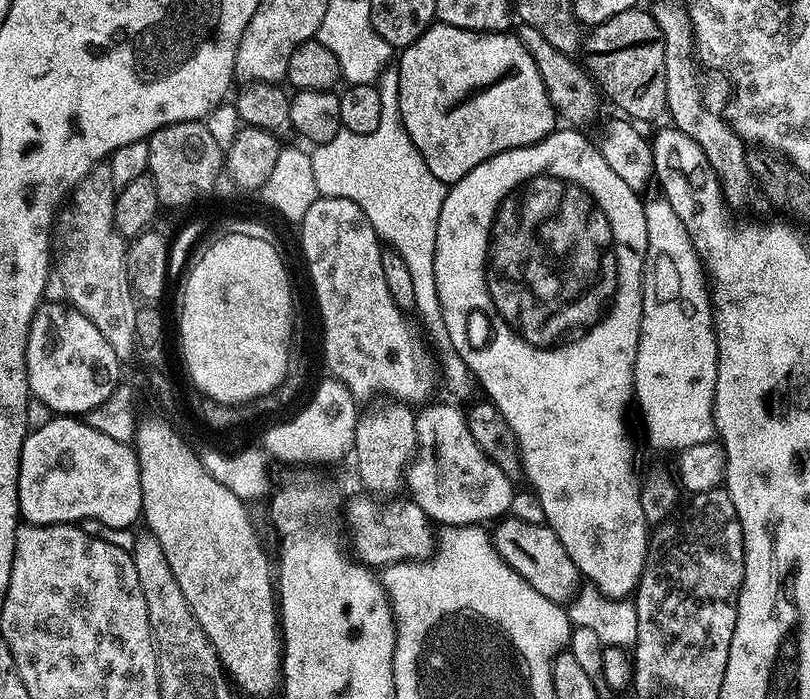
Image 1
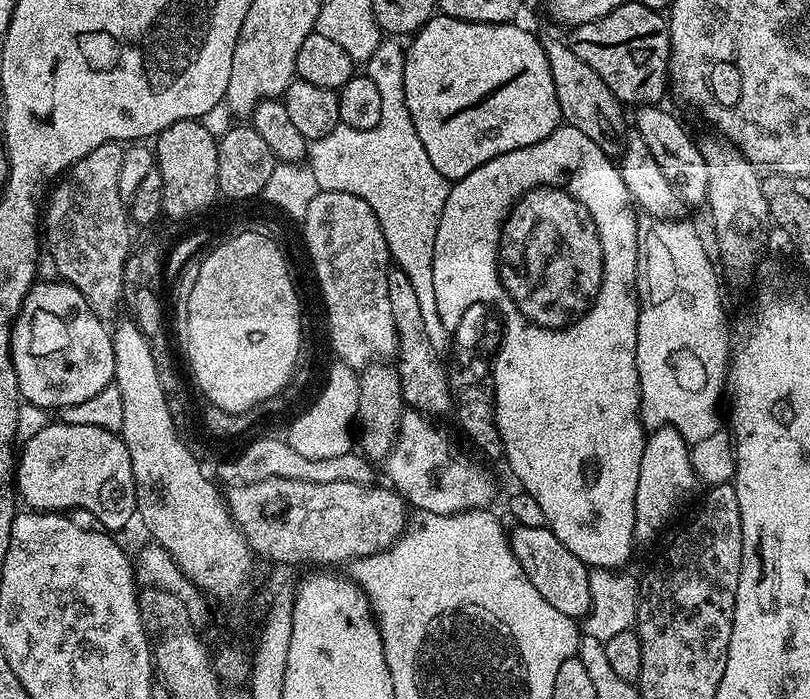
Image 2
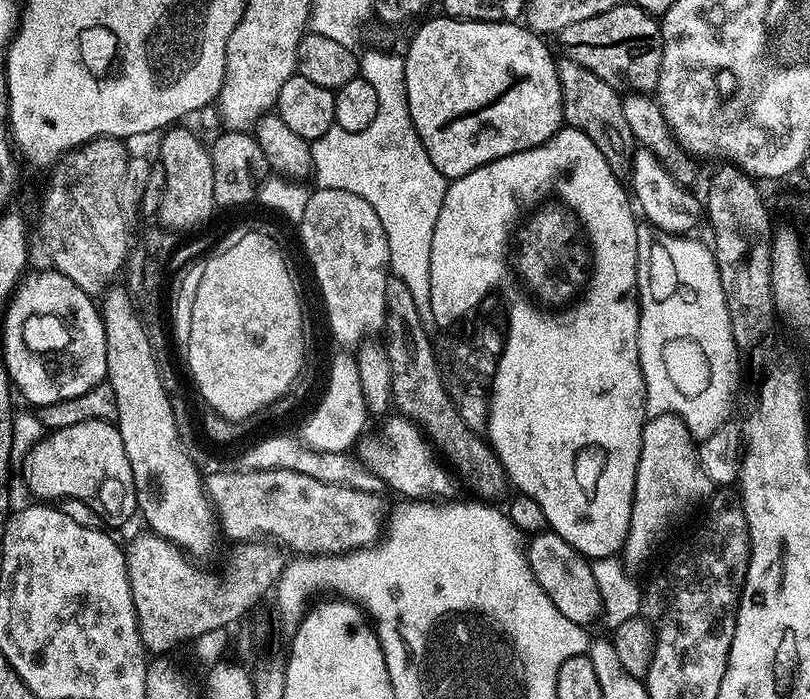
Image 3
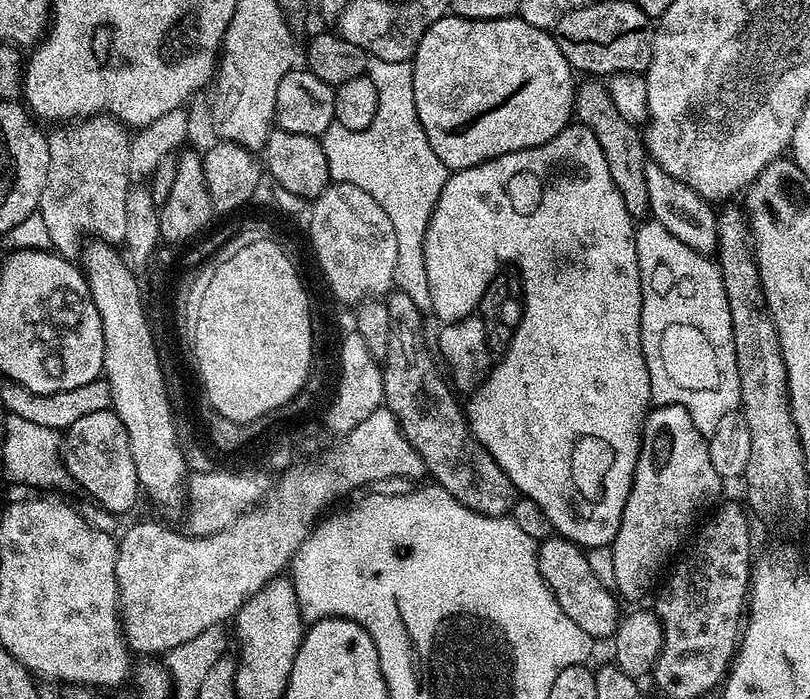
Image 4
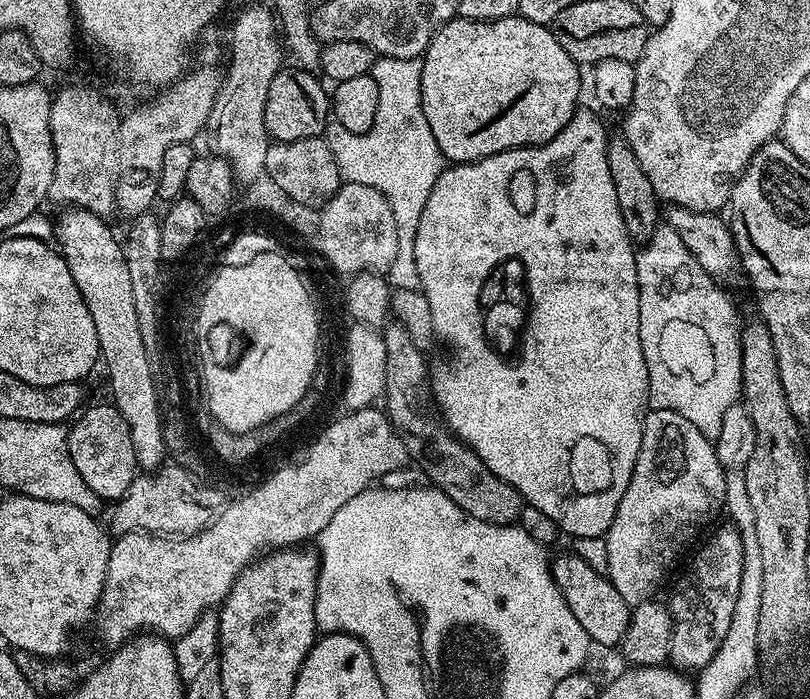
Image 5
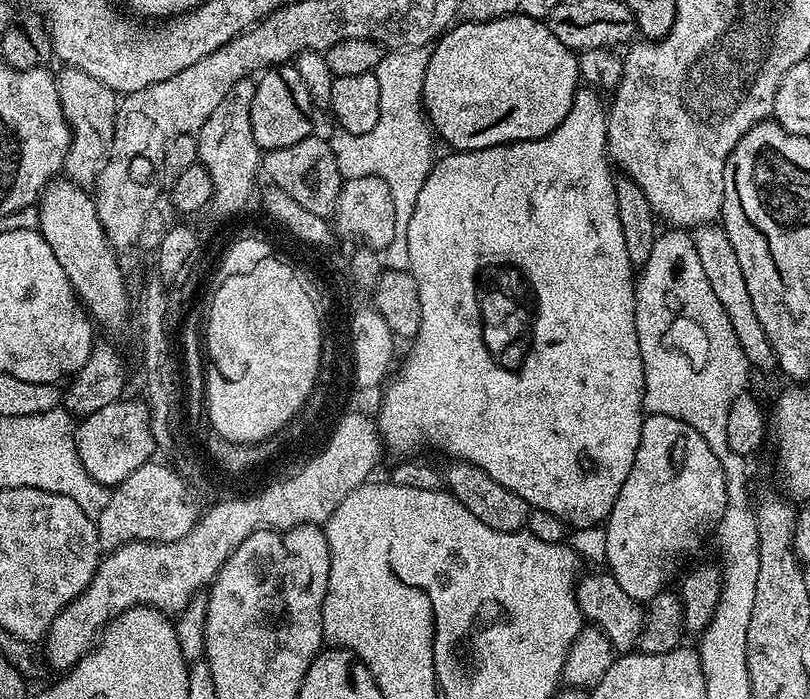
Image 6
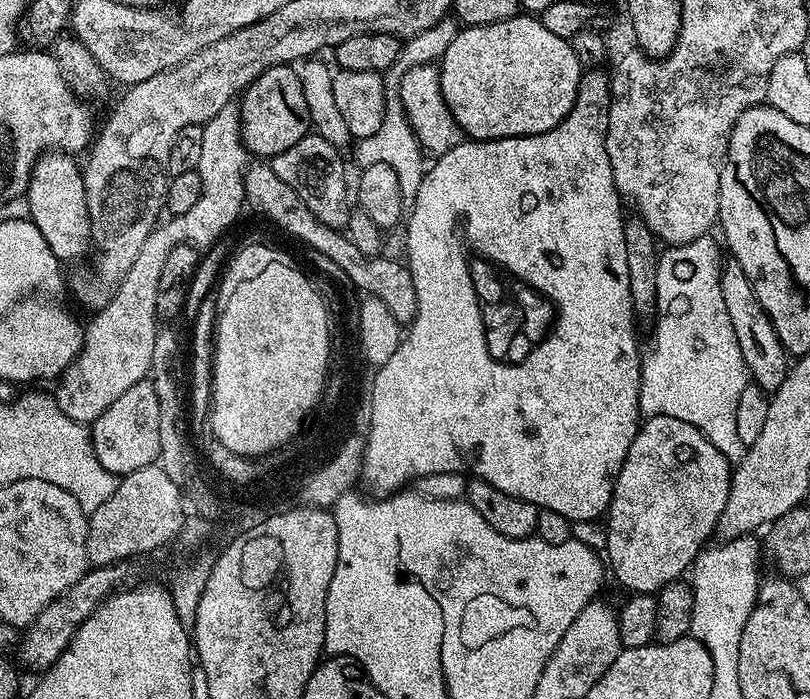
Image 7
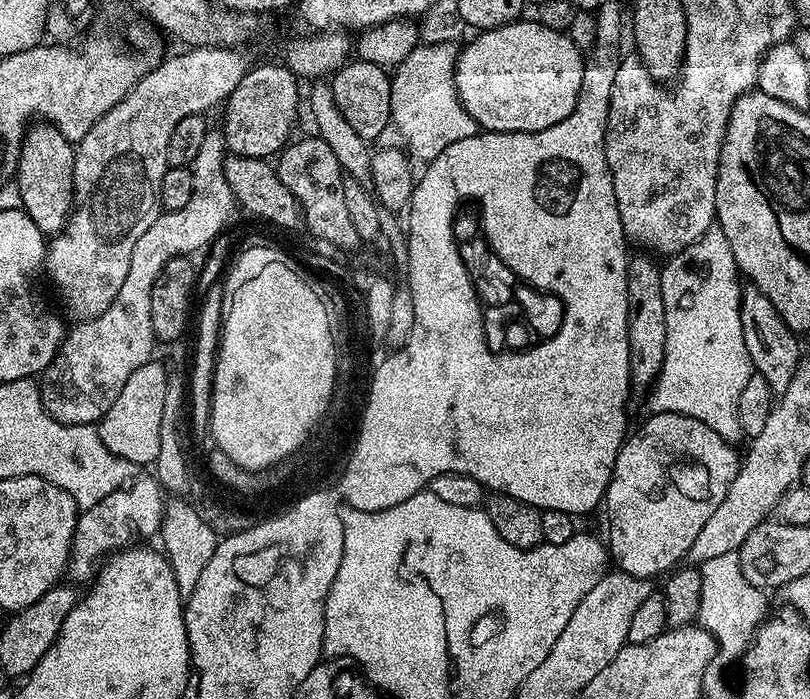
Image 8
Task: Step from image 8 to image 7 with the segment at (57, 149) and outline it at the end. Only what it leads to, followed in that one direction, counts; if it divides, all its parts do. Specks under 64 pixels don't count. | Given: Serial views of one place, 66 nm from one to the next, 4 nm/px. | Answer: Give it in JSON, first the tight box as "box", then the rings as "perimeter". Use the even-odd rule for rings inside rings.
{"box":[26,150,90,262],"perimeter":[[[49,150],[36,159],[30,174],[26,199],[28,202],[27,219],[42,230],[42,238],[54,250],[61,262],[80,260],[90,252],[90,216],[86,210],[86,186],[81,165],[77,157],[59,150]]]}

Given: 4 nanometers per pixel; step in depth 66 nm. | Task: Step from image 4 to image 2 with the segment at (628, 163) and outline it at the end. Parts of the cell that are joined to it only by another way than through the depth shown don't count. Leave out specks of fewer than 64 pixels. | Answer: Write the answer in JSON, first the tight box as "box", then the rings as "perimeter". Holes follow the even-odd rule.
{"box":[543,39,630,157],"perimeter":[[[545,39],[543,45],[550,62],[550,74],[554,78],[563,123],[567,127],[582,130],[582,134],[586,134],[586,138],[590,138],[590,142],[594,142],[594,146],[602,149],[607,156],[619,157],[629,135],[628,128],[630,132],[629,121],[628,124],[624,121],[625,105],[612,93],[610,86],[606,86],[606,82],[602,82],[602,78],[598,78],[598,74],[594,74],[594,70],[590,70],[590,66],[586,66],[578,54],[574,54],[565,41],[563,44],[560,40]]]}

